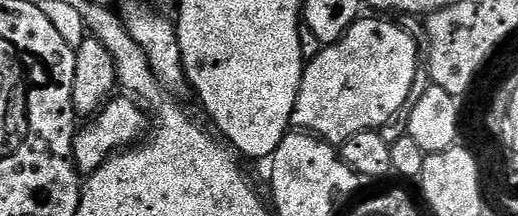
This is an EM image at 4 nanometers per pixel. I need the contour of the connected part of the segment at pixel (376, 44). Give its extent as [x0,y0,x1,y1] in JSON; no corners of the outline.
[292,17,418,147]

